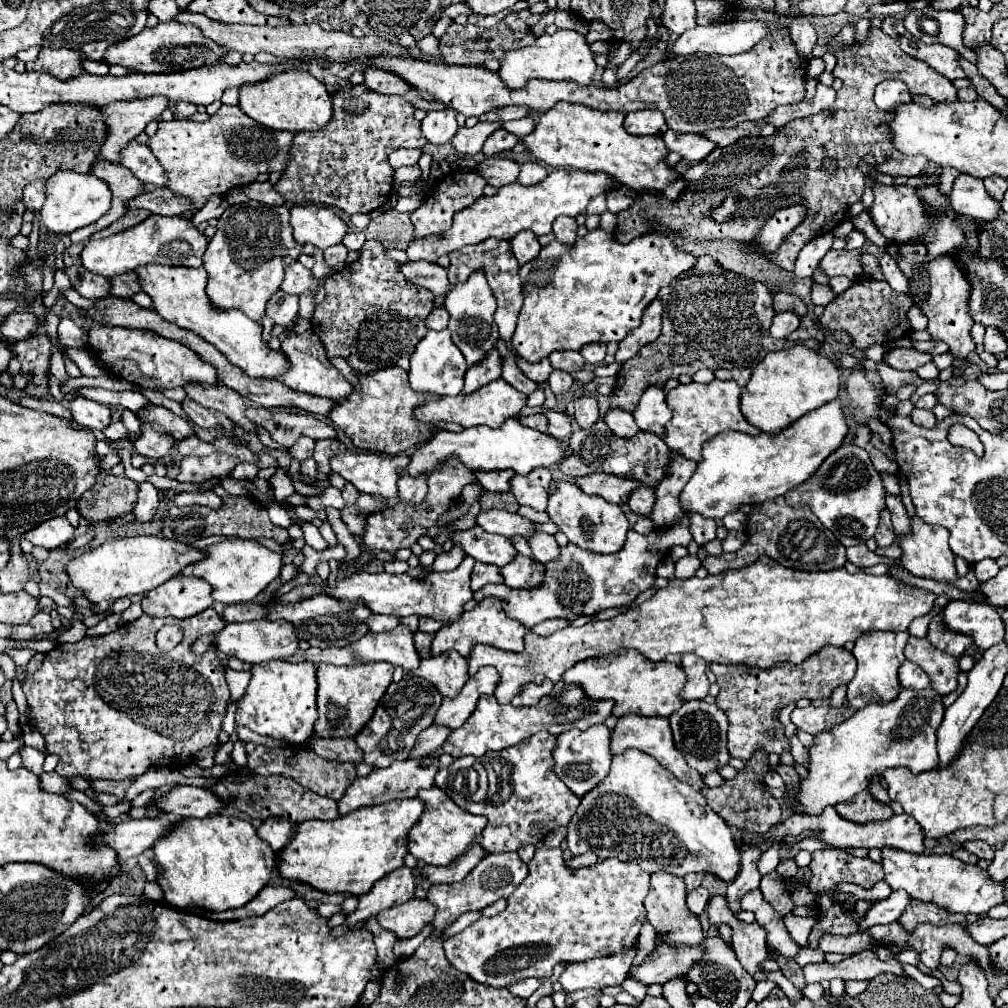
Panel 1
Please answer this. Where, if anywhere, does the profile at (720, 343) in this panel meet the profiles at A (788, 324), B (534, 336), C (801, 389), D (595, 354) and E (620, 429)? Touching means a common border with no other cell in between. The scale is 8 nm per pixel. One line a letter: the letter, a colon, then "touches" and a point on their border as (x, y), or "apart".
A: touches (769, 330)
B: touches (677, 276)
C: touches (771, 352)
D: apart
E: touches (621, 409)

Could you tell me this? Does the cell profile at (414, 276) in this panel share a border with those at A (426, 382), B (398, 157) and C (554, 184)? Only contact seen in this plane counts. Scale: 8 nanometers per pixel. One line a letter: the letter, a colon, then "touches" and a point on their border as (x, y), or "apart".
A: apart
B: apart
C: touches (423, 259)

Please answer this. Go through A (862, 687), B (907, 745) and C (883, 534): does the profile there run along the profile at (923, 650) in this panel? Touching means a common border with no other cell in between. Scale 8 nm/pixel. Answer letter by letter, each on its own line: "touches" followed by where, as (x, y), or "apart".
A: touches (905, 647)
B: touches (935, 691)
C: apart

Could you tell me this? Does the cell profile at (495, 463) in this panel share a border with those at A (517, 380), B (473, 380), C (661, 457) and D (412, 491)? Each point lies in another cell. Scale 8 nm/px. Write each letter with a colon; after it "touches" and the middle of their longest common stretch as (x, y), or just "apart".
A: apart
B: apart
C: touches (565, 452)
D: touches (415, 475)

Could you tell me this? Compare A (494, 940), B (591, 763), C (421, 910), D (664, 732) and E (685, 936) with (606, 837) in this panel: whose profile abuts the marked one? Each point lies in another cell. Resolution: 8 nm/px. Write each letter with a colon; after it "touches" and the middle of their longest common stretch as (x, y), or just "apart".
A: touches (629, 861)
B: touches (603, 780)
C: apart
D: touches (661, 765)
E: touches (667, 873)

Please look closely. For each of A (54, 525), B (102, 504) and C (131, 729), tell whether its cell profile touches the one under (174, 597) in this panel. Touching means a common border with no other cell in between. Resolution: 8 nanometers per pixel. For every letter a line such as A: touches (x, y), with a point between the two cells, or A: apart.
A: apart
B: apart
C: touches (174, 617)

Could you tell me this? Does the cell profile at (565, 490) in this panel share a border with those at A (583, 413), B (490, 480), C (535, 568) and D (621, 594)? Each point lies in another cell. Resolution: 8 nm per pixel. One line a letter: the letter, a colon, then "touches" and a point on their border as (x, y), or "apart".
A: apart
B: apart
C: apart
D: touches (601, 553)

